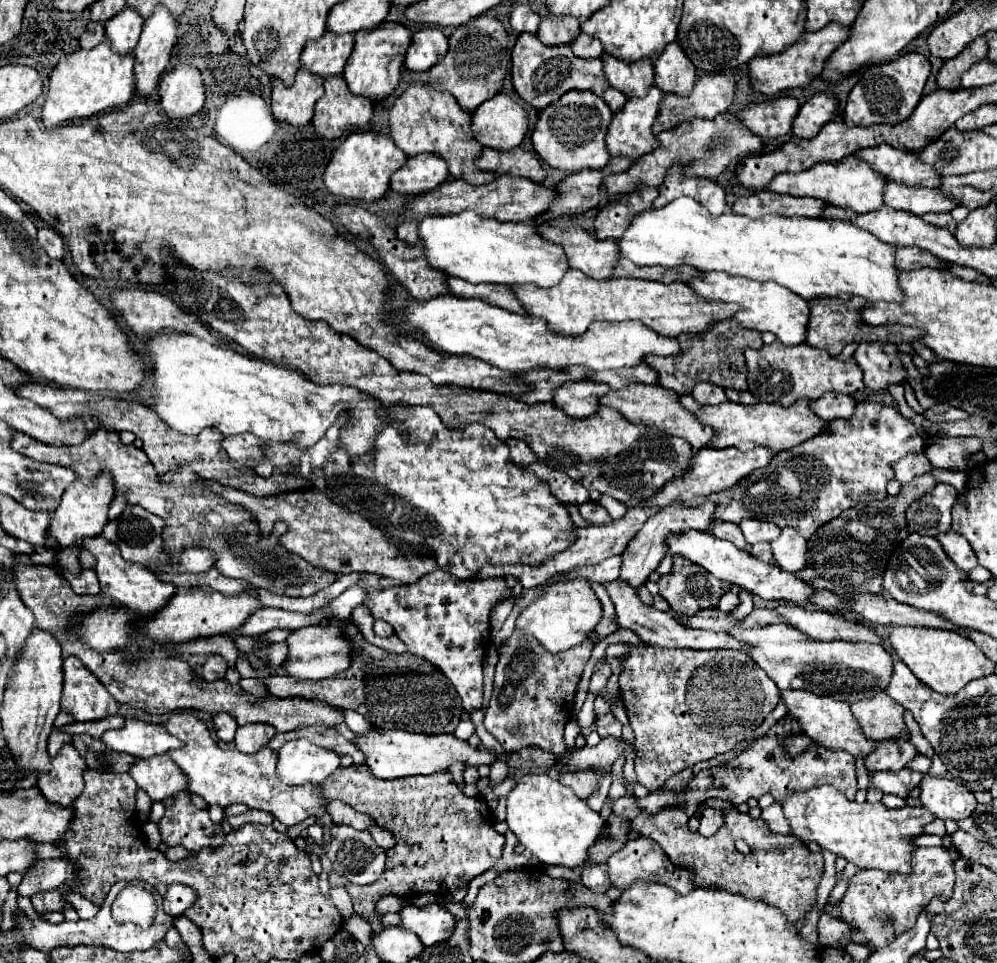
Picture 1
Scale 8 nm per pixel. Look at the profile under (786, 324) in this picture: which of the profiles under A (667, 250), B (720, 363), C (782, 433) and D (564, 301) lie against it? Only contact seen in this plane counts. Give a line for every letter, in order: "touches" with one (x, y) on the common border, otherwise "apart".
A: touches (758, 281)
B: touches (745, 327)
C: apart
D: touches (715, 299)

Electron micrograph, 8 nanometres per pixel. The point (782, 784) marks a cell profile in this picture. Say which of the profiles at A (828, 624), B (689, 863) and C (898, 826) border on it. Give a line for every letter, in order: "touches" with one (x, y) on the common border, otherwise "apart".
A: apart
B: touches (662, 808)
C: touches (818, 786)

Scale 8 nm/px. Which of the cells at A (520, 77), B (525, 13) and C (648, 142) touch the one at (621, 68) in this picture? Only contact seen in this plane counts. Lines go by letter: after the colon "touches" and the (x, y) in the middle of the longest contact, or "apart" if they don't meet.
A: touches (604, 72)
B: apart
C: touches (643, 95)

